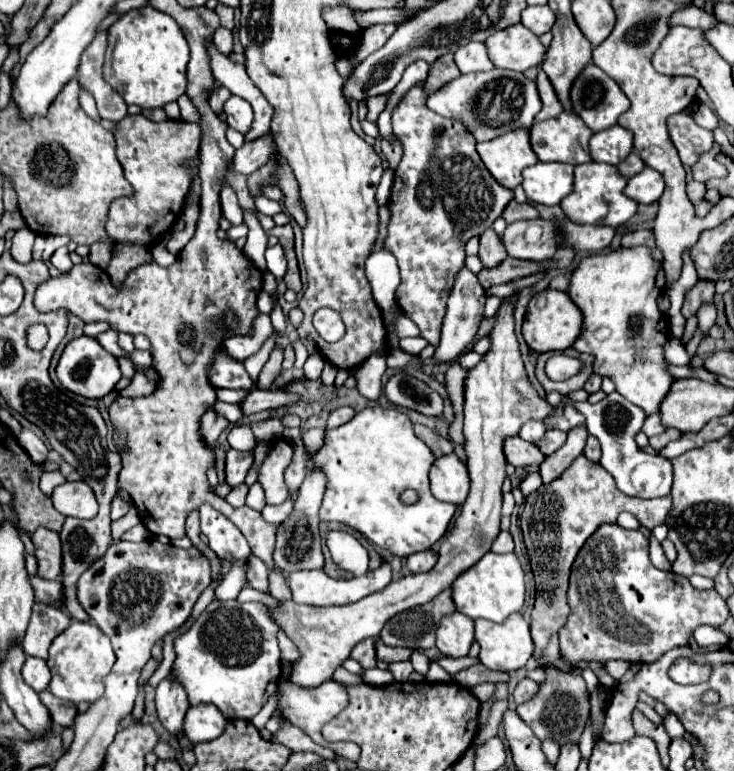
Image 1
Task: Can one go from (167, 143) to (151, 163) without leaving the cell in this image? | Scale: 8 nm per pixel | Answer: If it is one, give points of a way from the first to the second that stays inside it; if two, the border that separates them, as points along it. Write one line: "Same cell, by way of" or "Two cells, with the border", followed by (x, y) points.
Same cell, by way of (157, 153)

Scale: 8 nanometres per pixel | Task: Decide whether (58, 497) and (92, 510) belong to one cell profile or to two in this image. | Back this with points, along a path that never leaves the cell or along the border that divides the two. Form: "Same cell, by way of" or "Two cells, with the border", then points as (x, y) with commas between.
Same cell, by way of (85, 503)

